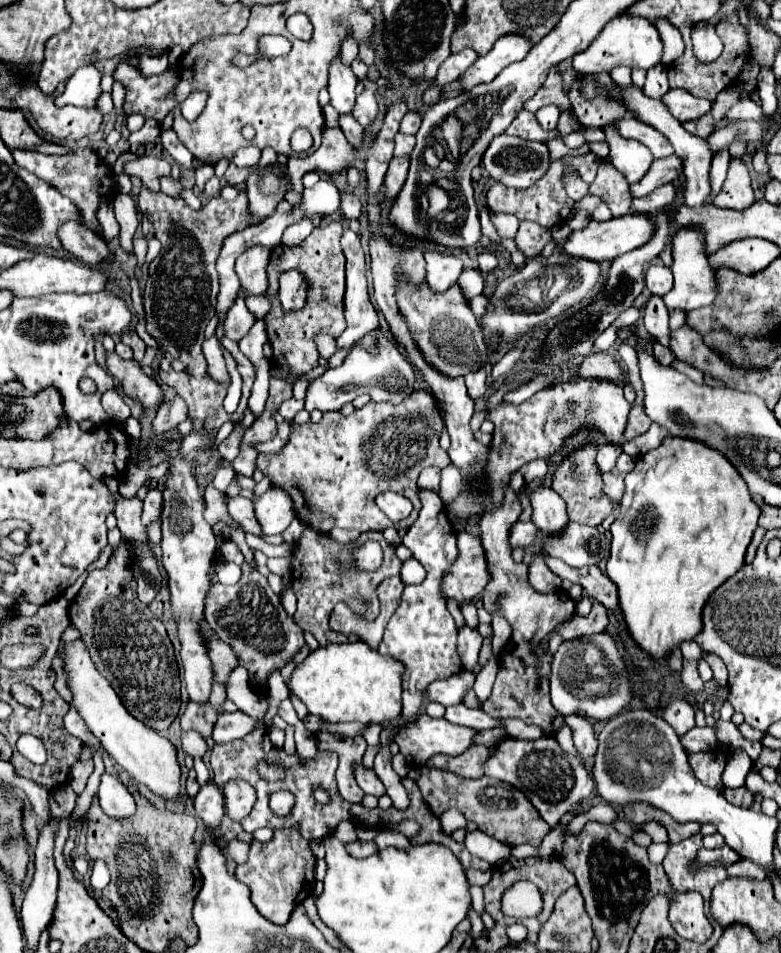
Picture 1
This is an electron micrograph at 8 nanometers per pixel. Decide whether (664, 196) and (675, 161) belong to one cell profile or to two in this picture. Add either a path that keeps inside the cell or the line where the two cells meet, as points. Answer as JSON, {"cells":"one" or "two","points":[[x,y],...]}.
{"cells":"two","points":[[633,198],[643,198],[644,196],[651,194],[655,189],[657,189],[658,186],[663,186],[666,184],[670,184],[670,182],[678,181]]}

